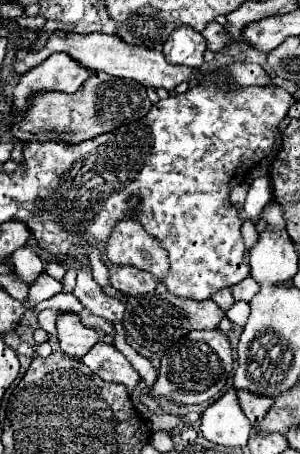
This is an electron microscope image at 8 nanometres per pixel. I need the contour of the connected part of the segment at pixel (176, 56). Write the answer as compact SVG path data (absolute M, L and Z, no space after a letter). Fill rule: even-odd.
M180 27L172 31L172 35L162 47L162 53L168 61L172 61L172 65L198 67L204 63L202 59L204 49L206 49L206 43L200 33L192 31L190 27Z

